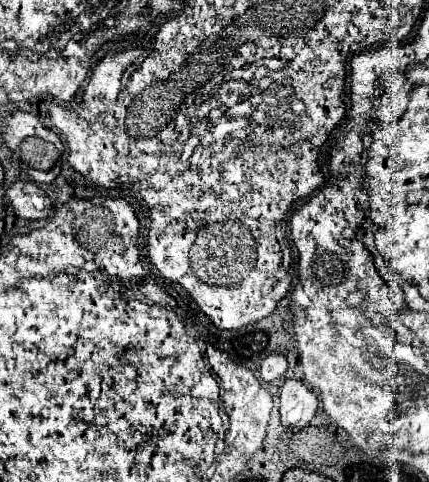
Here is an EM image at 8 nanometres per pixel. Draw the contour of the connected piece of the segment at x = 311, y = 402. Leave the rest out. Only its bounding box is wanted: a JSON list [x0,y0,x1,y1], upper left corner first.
[279,380,317,430]

